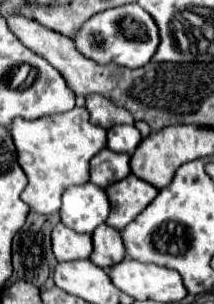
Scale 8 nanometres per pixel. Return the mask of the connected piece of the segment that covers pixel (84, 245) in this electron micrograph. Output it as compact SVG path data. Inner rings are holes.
M58 223L52 231L52 251L58 261L88 259L92 253L92 237L86 233L76 233Z

